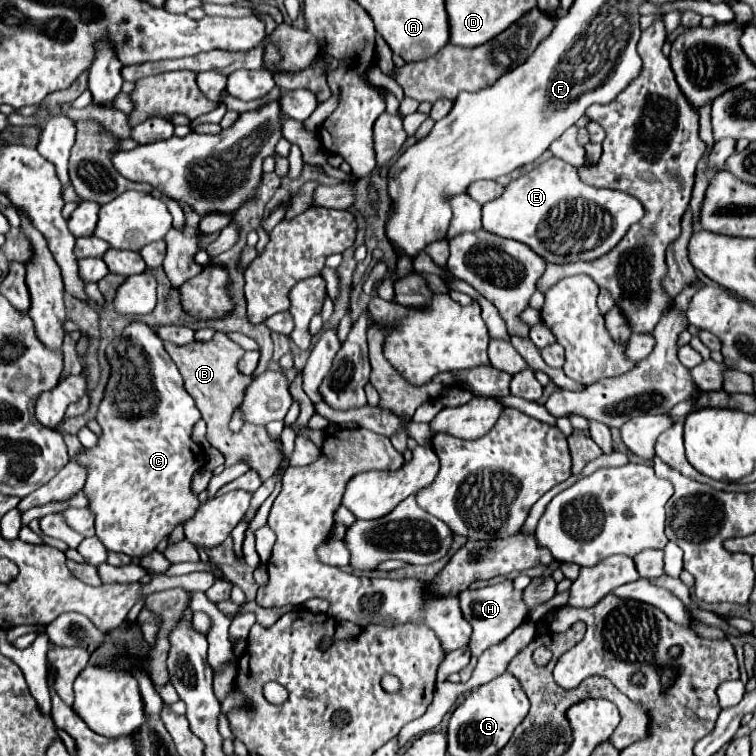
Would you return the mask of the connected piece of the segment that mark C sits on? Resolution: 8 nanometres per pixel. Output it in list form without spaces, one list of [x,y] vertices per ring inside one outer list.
[[[130,323],[122,331],[122,341],[112,341],[108,345],[106,359],[112,369],[96,413],[102,435],[94,447],[82,447],[74,461],[88,471],[84,493],[88,497],[88,509],[96,515],[96,537],[108,551],[136,557],[152,553],[174,527],[190,521],[200,509],[200,499],[192,491],[192,477],[204,467],[202,449],[192,441],[192,427],[200,421],[200,411],[186,393],[182,375],[166,353],[164,343],[148,325]]]

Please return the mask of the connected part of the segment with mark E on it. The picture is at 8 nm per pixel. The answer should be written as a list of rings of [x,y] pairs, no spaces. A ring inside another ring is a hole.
[[[552,157],[540,163],[530,173],[510,181],[498,199],[482,205],[482,229],[498,237],[508,237],[528,245],[532,251],[542,255],[548,263],[574,263],[574,261],[592,261],[598,259],[600,255],[606,255],[626,235],[630,225],[642,219],[642,215],[644,215],[644,205],[630,193],[584,185],[576,175],[576,167],[564,163],[562,159]]]

